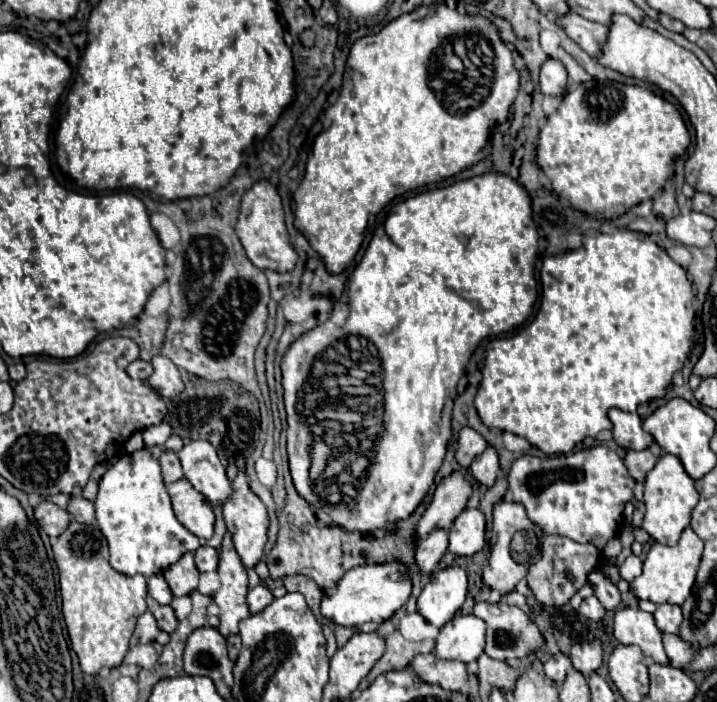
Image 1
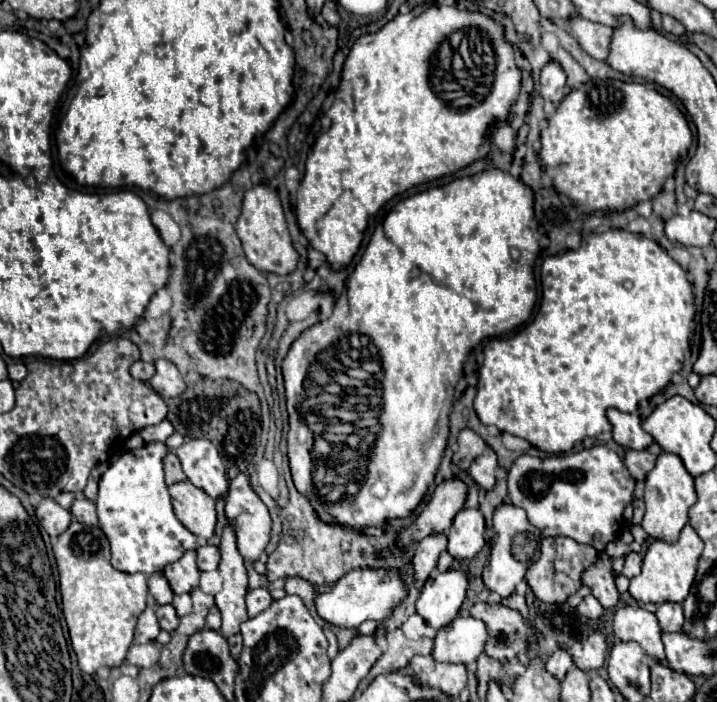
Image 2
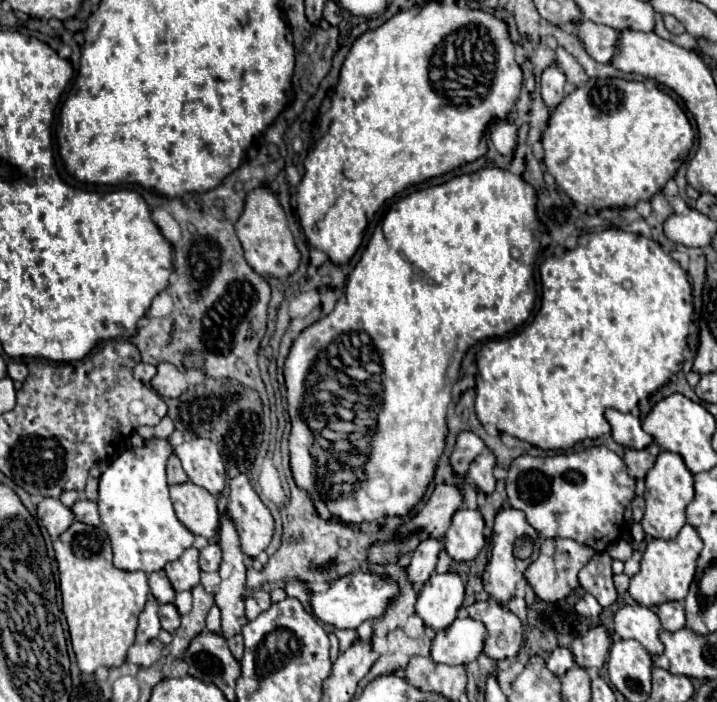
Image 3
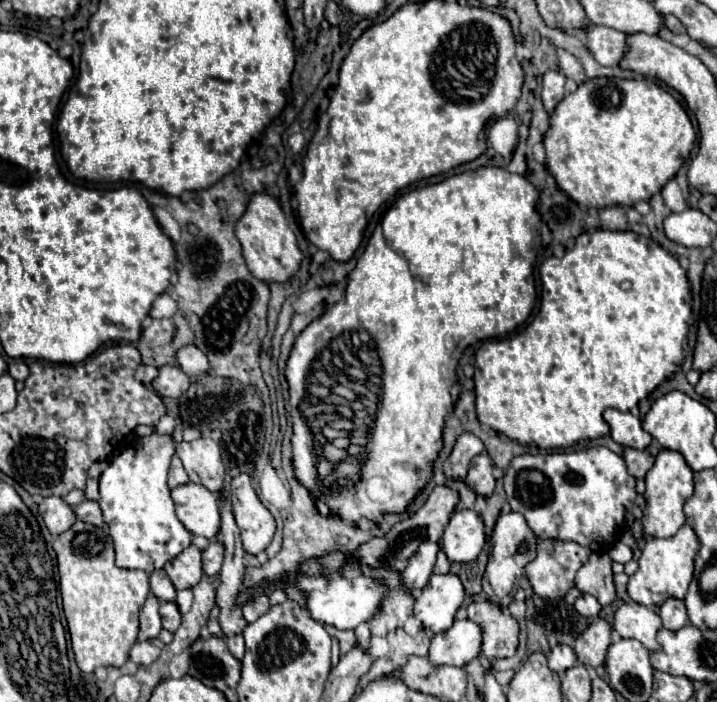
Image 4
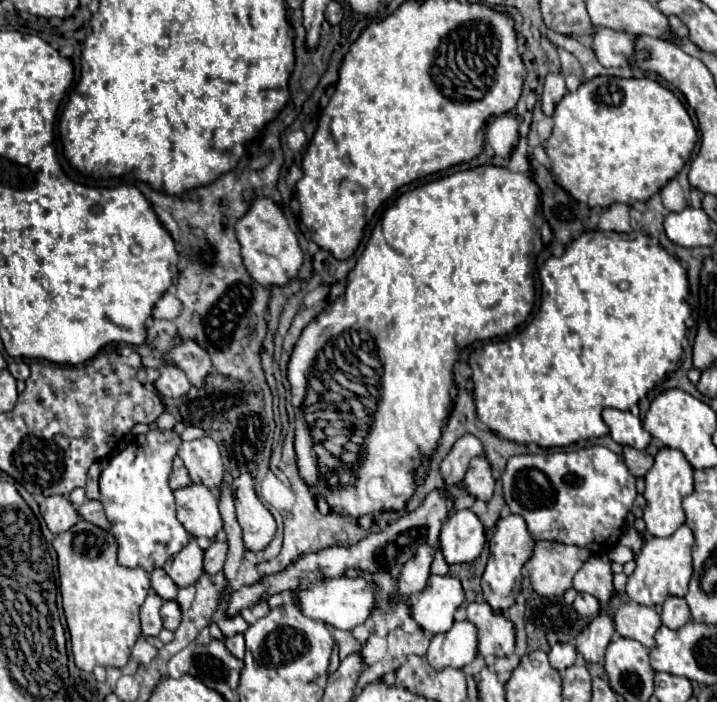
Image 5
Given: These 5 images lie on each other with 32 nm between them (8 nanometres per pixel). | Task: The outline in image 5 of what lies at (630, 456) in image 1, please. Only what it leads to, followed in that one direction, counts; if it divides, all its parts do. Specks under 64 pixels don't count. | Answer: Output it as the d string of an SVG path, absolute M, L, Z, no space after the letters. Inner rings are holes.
M650 444L646 450L636 450L636 448L624 446L624 462L626 462L628 470L632 472L632 476L644 476L652 468L656 452L658 452L658 448L654 444Z

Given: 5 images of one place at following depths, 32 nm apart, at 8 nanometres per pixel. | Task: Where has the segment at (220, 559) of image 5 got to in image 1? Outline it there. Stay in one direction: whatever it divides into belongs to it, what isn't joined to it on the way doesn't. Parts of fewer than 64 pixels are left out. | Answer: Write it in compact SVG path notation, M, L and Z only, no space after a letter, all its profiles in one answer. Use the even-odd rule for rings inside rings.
M200 546L196 550L196 566L200 572L210 572L210 570L216 570L218 568L218 552L216 548L210 548L210 546Z

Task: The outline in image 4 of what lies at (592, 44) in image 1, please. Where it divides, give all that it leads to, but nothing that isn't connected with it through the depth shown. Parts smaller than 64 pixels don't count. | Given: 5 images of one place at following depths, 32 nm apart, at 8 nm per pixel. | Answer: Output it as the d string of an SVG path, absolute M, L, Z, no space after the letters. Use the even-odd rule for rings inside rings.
M588 24L586 36L588 36L588 50L602 66L618 66L622 56L628 52L626 34L614 28Z

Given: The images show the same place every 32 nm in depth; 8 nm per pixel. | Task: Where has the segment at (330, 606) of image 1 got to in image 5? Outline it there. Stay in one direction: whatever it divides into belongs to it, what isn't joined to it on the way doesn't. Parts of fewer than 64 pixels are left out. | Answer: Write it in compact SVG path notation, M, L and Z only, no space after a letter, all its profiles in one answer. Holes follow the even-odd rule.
M346 576L328 578L328 580L322 580L314 588L296 590L296 598L298 598L296 604L298 604L300 612L304 612L304 616L308 616L308 618L320 620L338 630L352 630L354 626L362 624L370 616L372 606L374 606L374 592L376 592L376 586L368 584L362 576L358 576L354 580L346 578Z

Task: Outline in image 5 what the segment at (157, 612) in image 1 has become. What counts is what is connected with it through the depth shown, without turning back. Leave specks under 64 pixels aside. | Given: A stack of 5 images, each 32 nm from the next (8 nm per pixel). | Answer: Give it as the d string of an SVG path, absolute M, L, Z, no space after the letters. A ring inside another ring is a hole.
M168 600L168 602L162 606L160 614L162 614L162 620L164 620L164 628L176 630L176 628L180 626L180 616L182 616L182 614L180 614L180 606L178 606L176 600Z

